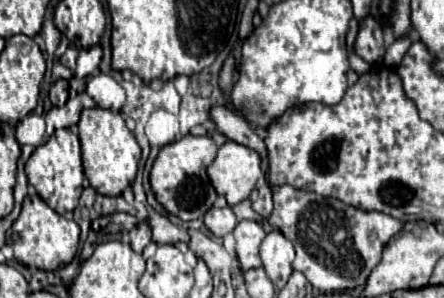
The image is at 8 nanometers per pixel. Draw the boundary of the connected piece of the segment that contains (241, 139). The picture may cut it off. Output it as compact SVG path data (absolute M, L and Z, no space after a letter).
M214 105L214 107L210 107L210 119L216 123L218 133L226 135L228 139L232 139L232 141L236 141L240 145L246 145L246 147L258 151L262 155L264 169L266 169L266 165L268 165L266 145L238 113L234 113L228 105Z

